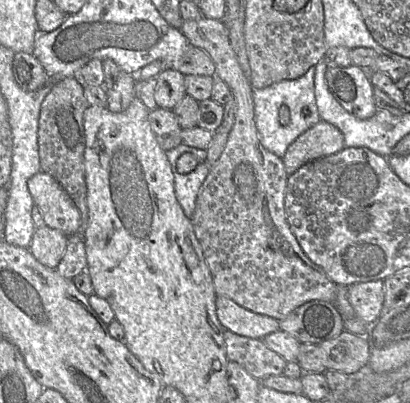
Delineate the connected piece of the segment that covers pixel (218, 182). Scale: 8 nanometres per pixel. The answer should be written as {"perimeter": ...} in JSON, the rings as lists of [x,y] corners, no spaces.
{"perimeter":[[[202,17],[199,20],[183,21],[180,31],[190,45],[204,50],[210,56],[215,65],[216,78],[229,87],[236,100],[235,120],[227,143],[217,162],[210,167],[191,217],[216,295],[226,296],[251,311],[277,320],[311,300],[335,303],[337,285],[306,256],[290,230],[284,208],[289,176],[282,158],[266,150],[260,143],[254,119],[253,88],[232,50],[228,28],[223,21]]]}

